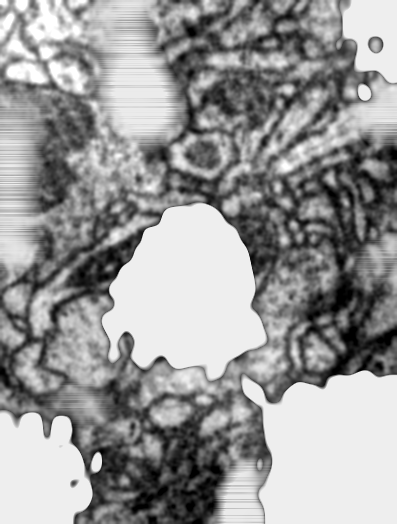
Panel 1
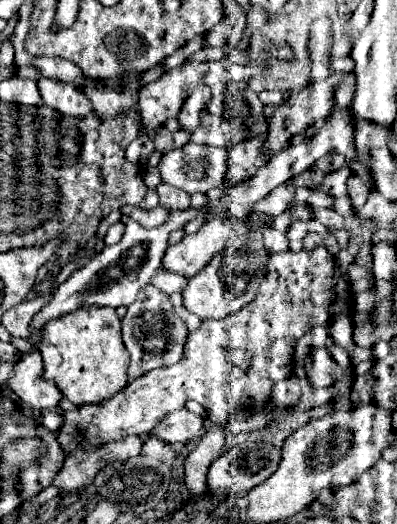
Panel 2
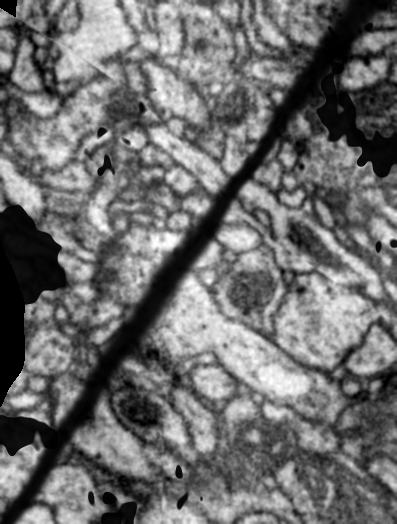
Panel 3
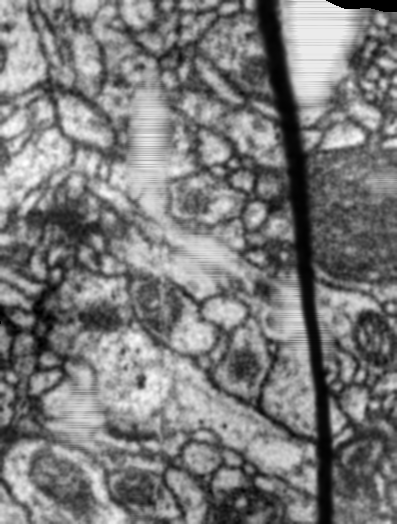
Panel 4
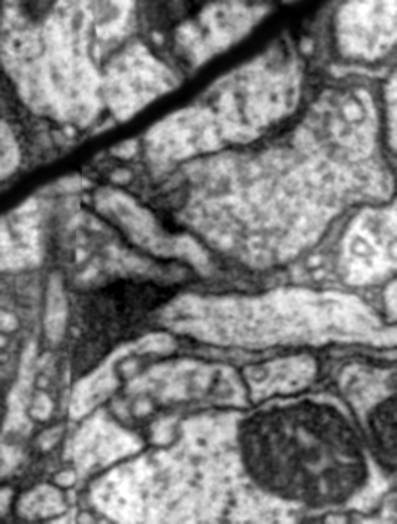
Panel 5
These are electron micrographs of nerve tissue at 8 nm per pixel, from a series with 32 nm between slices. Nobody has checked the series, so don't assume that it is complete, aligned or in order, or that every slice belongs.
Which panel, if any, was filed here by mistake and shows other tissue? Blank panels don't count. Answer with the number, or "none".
5

